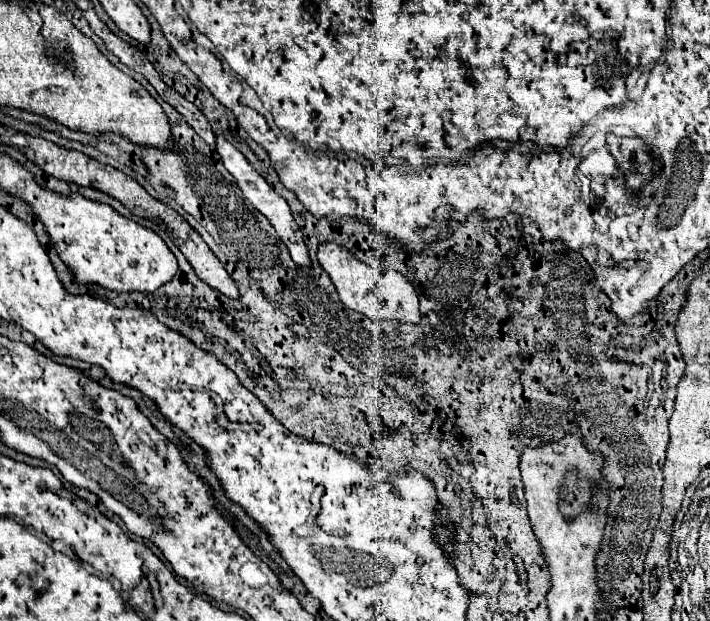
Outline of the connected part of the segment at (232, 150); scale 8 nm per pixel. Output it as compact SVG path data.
M217 135L217 137L215 137L215 149L217 149L217 153L219 153L223 165L227 167L227 171L235 177L235 181L237 181L237 185L241 187L243 195L251 201L251 205L253 205L261 215L265 215L265 217L271 221L271 225L275 227L277 235L279 235L281 241L287 245L287 249L289 249L293 261L295 261L297 265L309 265L309 255L307 255L307 247L305 247L305 243L303 243L303 235L301 235L301 231L299 231L299 227L297 227L297 223L295 223L295 219L293 219L293 215L291 215L291 211L289 211L287 201L285 201L281 195L277 195L277 193L273 191L273 187L251 167L251 163L243 157L243 153L241 153L235 145L231 145L227 139L223 139L223 137Z

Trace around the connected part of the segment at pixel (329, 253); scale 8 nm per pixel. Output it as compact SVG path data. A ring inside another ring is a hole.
M333 241L321 243L317 251L317 259L329 279L333 281L341 301L345 307L363 313L371 319L395 319L405 323L419 323L419 301L415 287L395 269L381 269L377 275L377 269L371 265L359 261L349 249L343 249L341 245L335 245Z

